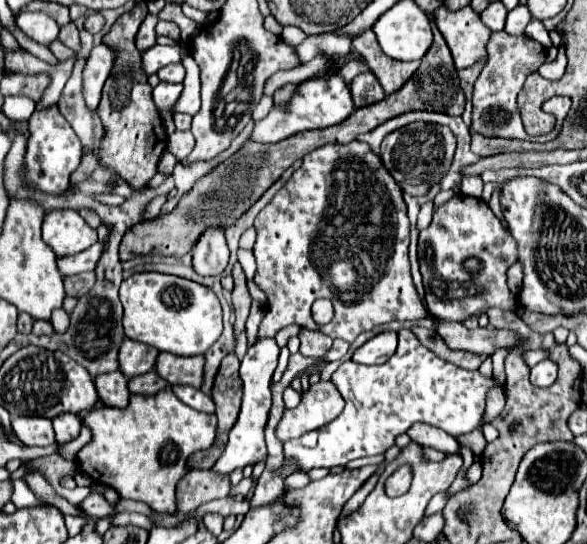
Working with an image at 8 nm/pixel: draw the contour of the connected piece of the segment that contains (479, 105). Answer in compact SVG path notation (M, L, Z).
M501 30L501 32L491 34L487 42L487 56L489 60L475 82L471 132L479 132L485 136L501 136L501 138L521 138L521 140L531 140L531 142L547 142L555 138L563 118L567 116L571 108L571 100L567 96L555 96L543 104L543 112L553 114L557 120L555 130L545 136L529 136L523 128L523 122L517 110L517 94L521 92L525 78L545 62L545 48L527 36L511 36L505 30Z

